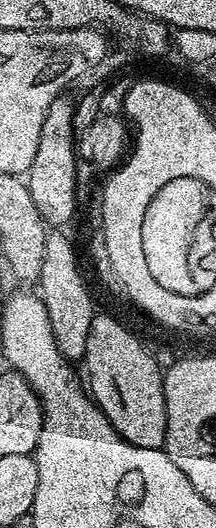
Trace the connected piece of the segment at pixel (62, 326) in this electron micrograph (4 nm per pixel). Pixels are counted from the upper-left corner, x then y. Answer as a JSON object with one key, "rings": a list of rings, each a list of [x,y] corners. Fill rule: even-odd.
{"rings":[[[50,231],[46,235],[44,259],[42,260],[42,302],[46,304],[46,316],[51,319],[52,333],[56,345],[65,355],[67,361],[78,363],[85,358],[88,331],[92,327],[92,319],[96,316],[94,301],[90,298],[90,289],[82,278],[82,269],[78,266],[78,257],[65,237],[65,232]]]}

